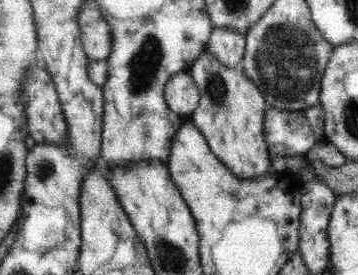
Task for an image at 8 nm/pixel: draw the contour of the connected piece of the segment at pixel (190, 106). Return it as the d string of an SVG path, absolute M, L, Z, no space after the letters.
M188 70L166 82L164 95L169 108L177 114L191 114L199 106L200 90Z

